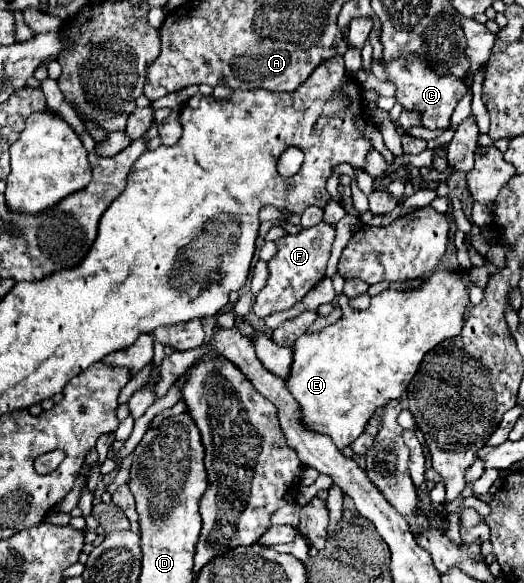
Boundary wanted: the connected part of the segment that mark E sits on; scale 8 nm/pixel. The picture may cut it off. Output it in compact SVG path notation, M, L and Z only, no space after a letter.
M453 267L431 273L417 289L411 291L385 289L383 293L371 297L371 305L365 311L352 309L347 303L348 298L340 294L339 306L343 312L341 319L317 333L301 335L293 345L295 355L287 389L291 395L295 395L297 403L303 409L303 423L311 431L329 435L339 449L351 445L351 441L363 433L367 419L375 409L383 407L383 403L391 399L401 397L401 393L417 373L423 357L441 341L457 337L461 333L465 311L469 307L471 285L475 283L467 277L467 271Z

